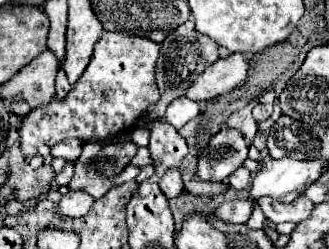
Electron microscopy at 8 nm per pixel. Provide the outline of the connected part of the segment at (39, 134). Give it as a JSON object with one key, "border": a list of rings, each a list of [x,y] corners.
{"border":[[[104,32],[94,48],[92,60],[76,86],[60,102],[52,98],[50,106],[32,110],[20,126],[22,152],[26,158],[34,154],[50,156],[50,148],[64,138],[106,140],[130,134],[150,104],[156,104],[160,94],[154,78],[154,66],[160,44],[138,36]]]}

